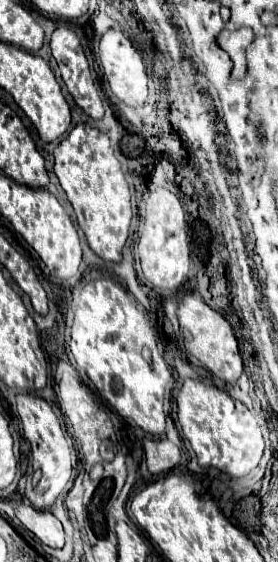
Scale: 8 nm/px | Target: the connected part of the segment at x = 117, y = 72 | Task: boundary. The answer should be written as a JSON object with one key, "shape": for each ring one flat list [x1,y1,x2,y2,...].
{"shape":[[108,30,100,40,100,64,104,70,104,78,108,80,108,86,128,106,142,106,148,98,148,74,144,68,144,62,138,54,138,50,132,46,132,42,120,32,120,30]]}

